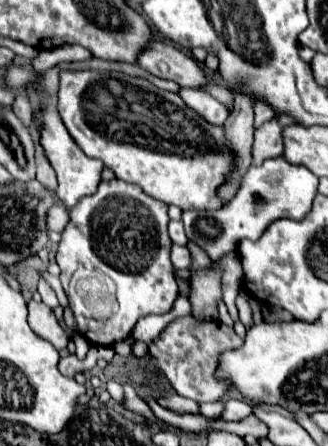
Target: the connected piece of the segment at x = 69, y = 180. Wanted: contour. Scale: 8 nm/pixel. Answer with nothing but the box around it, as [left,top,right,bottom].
[42,67,104,209]

